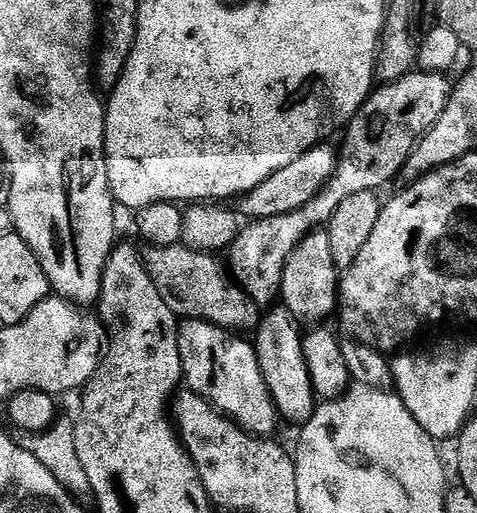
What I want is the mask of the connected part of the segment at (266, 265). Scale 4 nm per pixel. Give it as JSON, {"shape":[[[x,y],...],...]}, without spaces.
{"shape":[[[414,71],[403,79],[390,81],[374,88],[363,107],[343,130],[345,142],[339,145],[337,169],[333,178],[299,211],[279,215],[262,221],[250,220],[240,230],[227,250],[227,268],[234,281],[258,307],[269,307],[278,300],[283,279],[283,267],[291,251],[313,230],[328,226],[331,215],[347,199],[359,191],[381,191],[388,181],[393,181],[404,170],[413,148],[425,134],[435,127],[439,115],[449,102],[451,81],[444,72]]]}

